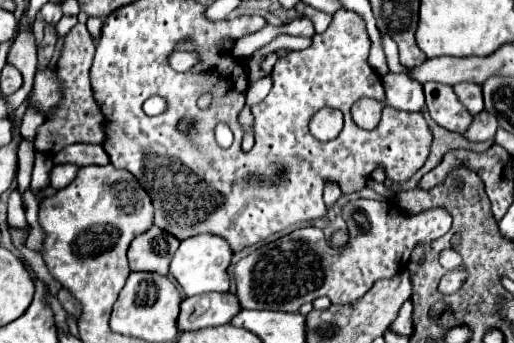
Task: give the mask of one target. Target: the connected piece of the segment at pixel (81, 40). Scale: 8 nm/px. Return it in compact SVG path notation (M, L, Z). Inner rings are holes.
M77 24L69 30L69 34L63 40L63 50L59 54L57 60L57 72L55 76L59 78L59 82L63 82L63 98L59 100L59 106L55 106L55 114L53 118L47 118L35 134L35 150L45 152L45 154L55 154L61 148L69 146L69 144L77 144L77 142L85 142L85 144L105 144L105 114L101 112L93 90L89 77L89 69L92 65L95 53L95 38L87 32L85 24Z

